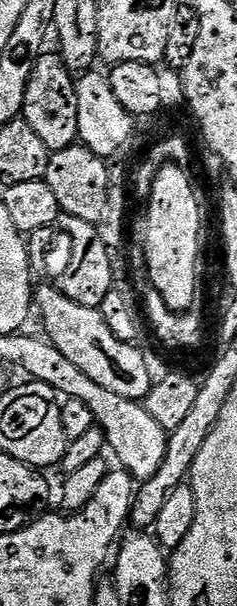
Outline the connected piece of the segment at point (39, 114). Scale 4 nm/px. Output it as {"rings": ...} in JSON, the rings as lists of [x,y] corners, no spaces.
{"rings":[[[45,53],[36,60],[29,77],[23,119],[29,122],[26,123],[28,130],[36,132],[50,152],[62,151],[78,142],[80,127],[76,82],[60,54]]]}

